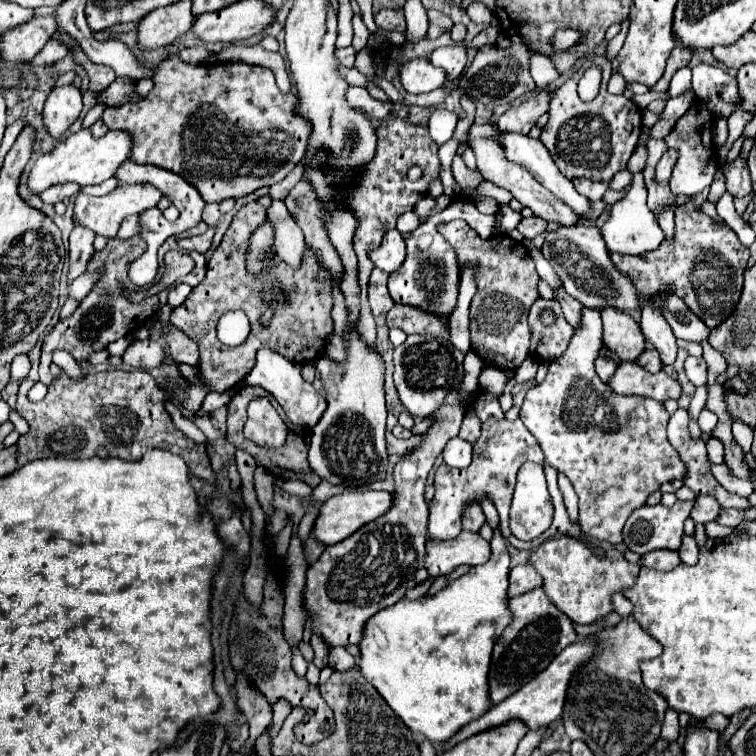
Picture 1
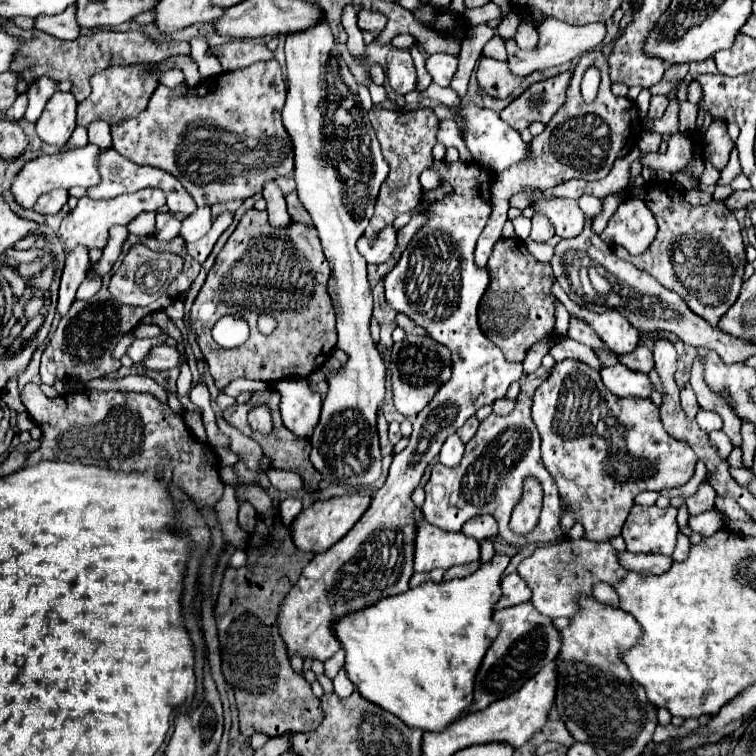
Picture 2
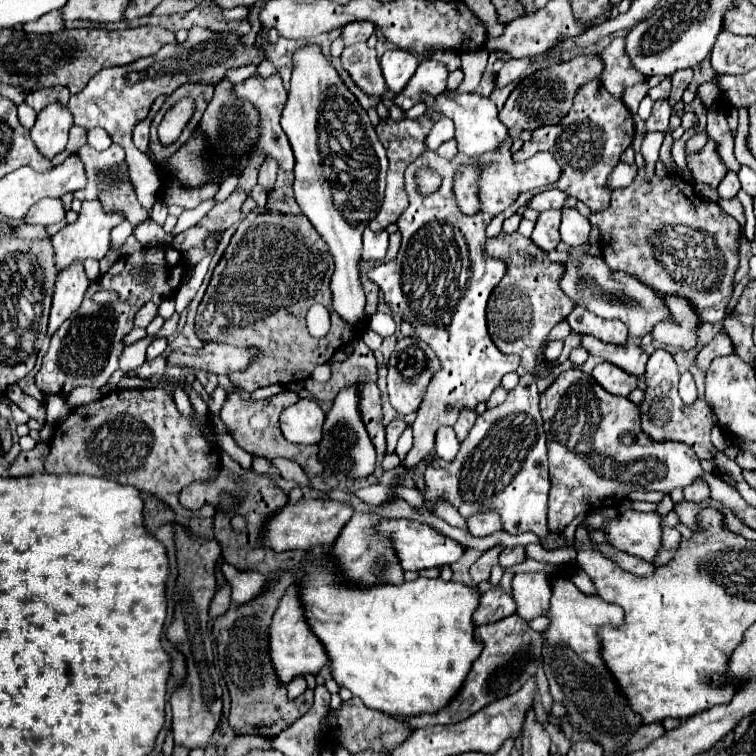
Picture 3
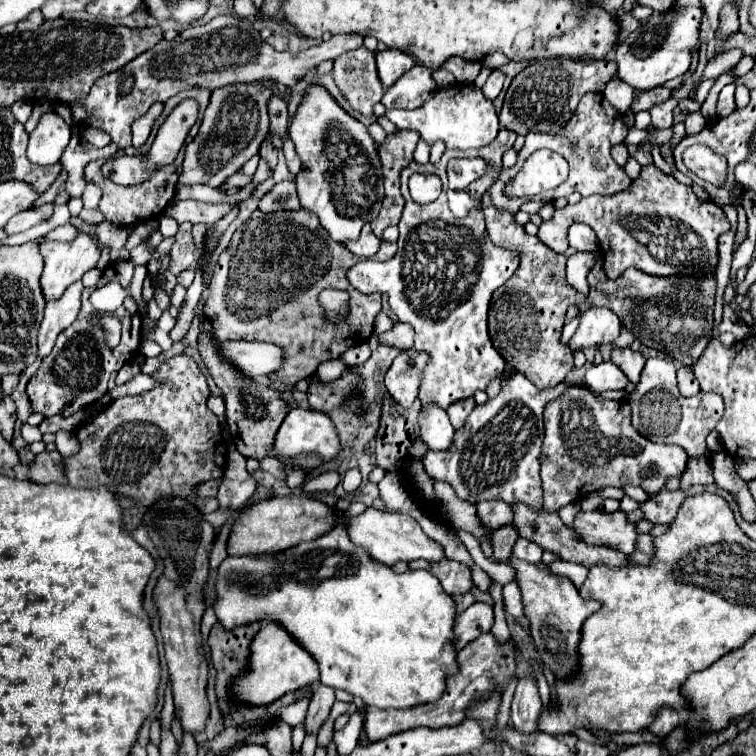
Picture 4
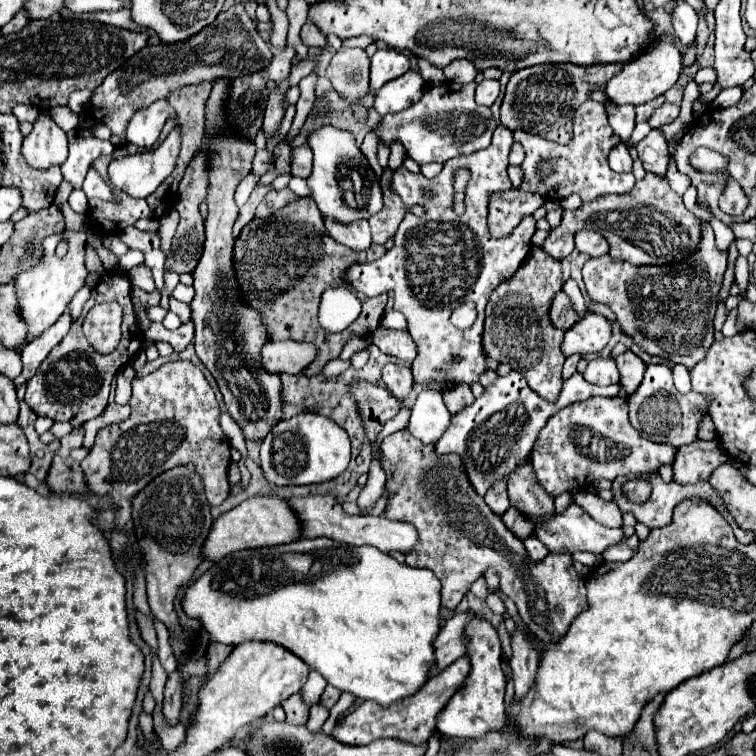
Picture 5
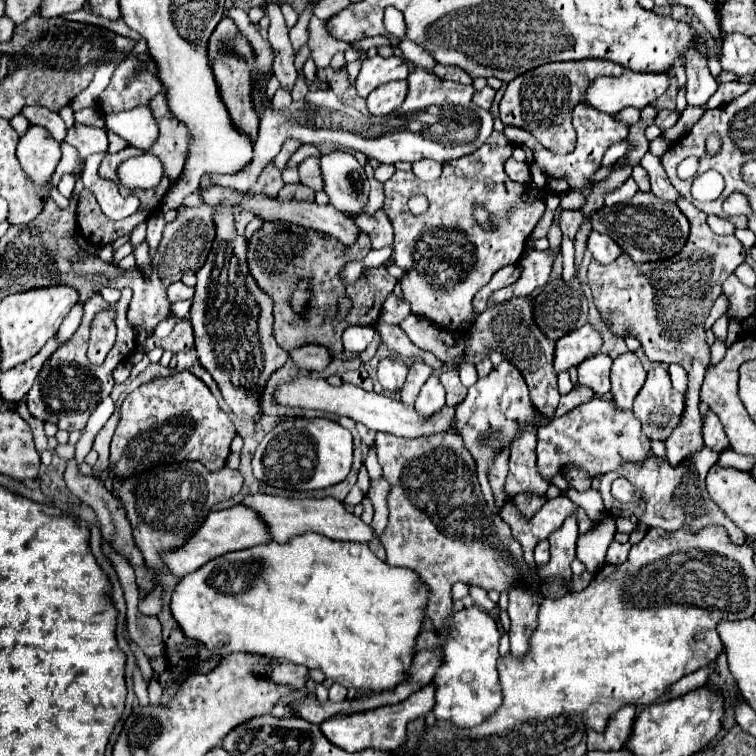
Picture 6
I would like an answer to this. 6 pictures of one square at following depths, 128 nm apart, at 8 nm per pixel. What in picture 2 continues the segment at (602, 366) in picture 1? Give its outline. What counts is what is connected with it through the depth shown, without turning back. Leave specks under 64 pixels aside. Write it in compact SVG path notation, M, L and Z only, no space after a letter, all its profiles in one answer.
M568 338L556 342L556 344L550 348L550 354L554 356L556 362L560 362L560 360L564 360L564 358L578 358L578 360L588 362L588 364L590 364L594 370L598 370L598 372L602 370L602 362L600 362L598 354L596 354L592 348L582 346L582 344L576 344L574 340L568 340Z

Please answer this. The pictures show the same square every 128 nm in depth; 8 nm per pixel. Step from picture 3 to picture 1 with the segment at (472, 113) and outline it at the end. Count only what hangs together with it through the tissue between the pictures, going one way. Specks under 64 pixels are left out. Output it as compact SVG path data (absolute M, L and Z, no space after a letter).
M504 134L502 138L506 156L510 160L518 160L518 164L524 164L528 168L528 172L532 172L532 176L544 186L548 188L558 200L562 200L564 204L568 204L578 216L580 220L584 220L584 216L592 210L590 200L586 196L582 196L572 180L568 180L558 166L554 164L548 148L544 148L544 144L532 136L520 136L520 134Z

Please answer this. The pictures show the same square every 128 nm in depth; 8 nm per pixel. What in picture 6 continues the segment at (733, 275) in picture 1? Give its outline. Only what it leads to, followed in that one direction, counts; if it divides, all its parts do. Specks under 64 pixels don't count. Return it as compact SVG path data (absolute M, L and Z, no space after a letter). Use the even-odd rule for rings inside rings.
M638 190L634 194L634 198L630 198L630 202L624 202L620 206L614 206L614 208L600 208L596 212L592 212L592 216L588 218L594 218L594 224L598 222L598 230L606 236L610 236L620 248L622 252L626 252L634 262L652 262L652 260L662 260L662 258L672 258L674 254L678 254L686 240L688 240L688 234L690 234L690 224L686 220L686 216L680 212L680 208L672 202L666 202L658 196L654 196L652 192L642 192ZM572 210L572 212L562 212L562 216L560 216L562 234L564 234L566 238L574 240L574 236L576 236L578 230L582 228L584 220L586 220L586 216L584 216L582 210L576 210L576 212L574 212L574 210ZM544 250L540 254L524 254L520 264L524 268L520 278L514 284L496 290L488 300L490 306L504 302L504 300L510 300L512 296L528 296L536 288L544 286L548 282L548 276L550 276L550 270L552 270L552 264L554 264L554 252Z

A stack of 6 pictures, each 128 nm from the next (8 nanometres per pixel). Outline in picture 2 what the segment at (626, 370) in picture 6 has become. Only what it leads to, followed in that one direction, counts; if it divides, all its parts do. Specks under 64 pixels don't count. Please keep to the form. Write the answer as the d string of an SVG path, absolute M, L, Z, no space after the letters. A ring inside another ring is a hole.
M570 316L570 326L568 326L568 338L580 342L580 344L586 344L594 350L600 350L602 348L602 340L596 336L596 332L588 326L588 322L576 318L576 316ZM638 346L634 352L630 352L628 356L618 356L622 364L626 364L628 368L636 370L636 372L644 372L648 374L654 368L654 360L652 360L652 350L646 346Z

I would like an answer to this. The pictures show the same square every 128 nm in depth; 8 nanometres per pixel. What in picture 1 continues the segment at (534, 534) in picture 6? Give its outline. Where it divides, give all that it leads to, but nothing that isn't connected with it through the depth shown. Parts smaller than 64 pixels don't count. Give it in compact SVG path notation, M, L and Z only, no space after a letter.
M678 500L674 506L644 506L638 508L636 512L632 512L632 516L628 518L628 524L624 526L624 544L638 554L646 554L652 550L678 550L682 546L682 536L684 536L684 522L688 520L690 512L692 512L694 500Z

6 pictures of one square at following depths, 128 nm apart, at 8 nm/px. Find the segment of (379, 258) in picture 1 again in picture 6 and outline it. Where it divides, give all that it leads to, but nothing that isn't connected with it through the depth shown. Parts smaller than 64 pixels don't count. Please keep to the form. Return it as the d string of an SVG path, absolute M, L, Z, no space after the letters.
M236 192L236 194L240 196L240 202L238 202L238 204L232 204L232 206L244 206L244 208L250 208L250 210L254 210L258 216L262 216L264 220L284 220L284 222L294 222L294 224L300 224L300 226L306 226L306 228L312 228L312 230L324 232L324 234L328 234L328 236L340 240L342 244L354 244L354 242L358 240L358 236L360 236L360 228L356 226L354 218L352 218L352 216L346 216L346 214L342 214L342 212L338 212L338 210L332 208L330 204L320 206L320 204L316 204L316 202L310 204L310 202L296 202L296 200L280 202L278 198L268 198L268 196L248 196L248 194L240 194L240 192Z

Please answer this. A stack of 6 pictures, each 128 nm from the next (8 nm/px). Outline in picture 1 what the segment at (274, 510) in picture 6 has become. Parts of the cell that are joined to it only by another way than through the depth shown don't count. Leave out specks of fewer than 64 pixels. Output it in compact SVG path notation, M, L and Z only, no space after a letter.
M462 530L460 536L454 540L444 540L440 544L432 544L432 540L428 540L426 556L428 574L432 578L448 576L462 564L468 566L484 564L486 560L490 560L490 556L492 556L490 542L486 542L480 534Z

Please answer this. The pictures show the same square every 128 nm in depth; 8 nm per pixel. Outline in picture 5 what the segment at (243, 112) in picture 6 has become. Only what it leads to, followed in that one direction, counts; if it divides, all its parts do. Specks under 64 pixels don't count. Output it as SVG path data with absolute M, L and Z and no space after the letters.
M228 80L214 82L206 104L206 136L210 150L210 190L208 190L208 216L206 216L206 242L202 258L192 272L196 296L190 304L192 320L196 326L196 354L202 364L216 378L218 388L224 396L224 404L232 420L240 426L244 438L262 440L266 434L280 422L282 418L282 382L278 374L264 372L260 364L260 348L268 342L268 334L260 324L260 316L252 308L248 308L238 292L234 270L232 270L232 226L238 216L238 208L234 204L234 190L238 182L250 174L252 158L256 154L254 142L240 140L232 136L232 132L220 132L220 112L224 112L224 92L228 92Z

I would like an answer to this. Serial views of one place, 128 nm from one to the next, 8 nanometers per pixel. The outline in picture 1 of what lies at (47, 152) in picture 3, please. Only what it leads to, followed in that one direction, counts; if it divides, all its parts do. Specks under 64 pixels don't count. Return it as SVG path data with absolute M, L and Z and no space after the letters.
M74 84L54 86L44 104L44 124L48 132L58 138L82 112L82 92Z

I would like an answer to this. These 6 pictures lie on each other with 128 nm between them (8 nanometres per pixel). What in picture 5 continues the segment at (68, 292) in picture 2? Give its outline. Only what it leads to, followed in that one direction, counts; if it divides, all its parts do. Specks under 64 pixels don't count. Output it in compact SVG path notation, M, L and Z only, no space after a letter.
M66 308L66 312L64 312L50 328L46 328L36 340L32 340L32 342L24 348L24 352L22 352L24 370L22 370L22 374L14 380L16 386L26 384L26 382L36 374L36 370L40 368L40 364L44 362L44 358L48 356L48 352L68 334L70 322L72 322L72 316L70 316L70 310Z

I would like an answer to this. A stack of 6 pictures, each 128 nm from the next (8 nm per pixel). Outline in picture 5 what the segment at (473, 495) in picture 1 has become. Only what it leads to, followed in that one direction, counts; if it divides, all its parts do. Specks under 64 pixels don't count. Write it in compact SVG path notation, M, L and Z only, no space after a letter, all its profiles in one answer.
M512 370L508 376L500 376L494 384L490 384L484 390L484 394L474 400L474 404L470 404L468 408L464 408L464 412L458 412L452 418L442 440L436 444L436 454L438 456L450 454L450 452L458 454L462 458L462 466L472 488L476 490L476 494L484 496L494 482L508 478L518 466L528 462L534 450L534 444L538 440L538 434L552 414L556 414L560 408L572 402L588 400L592 396L606 396L606 398L620 396L620 390L622 388L618 384L604 386L604 388L588 384L584 376L576 372L572 378L564 382L558 400L548 402L548 400L542 400L526 384L520 372Z

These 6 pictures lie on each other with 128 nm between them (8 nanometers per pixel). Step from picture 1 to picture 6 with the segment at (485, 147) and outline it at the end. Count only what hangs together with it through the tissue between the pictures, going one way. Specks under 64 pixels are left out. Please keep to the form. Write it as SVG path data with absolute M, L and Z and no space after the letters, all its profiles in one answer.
M590 232L586 246L592 252L594 260L600 264L610 264L622 252L620 246L612 238L608 238L606 234L600 234L600 232Z

